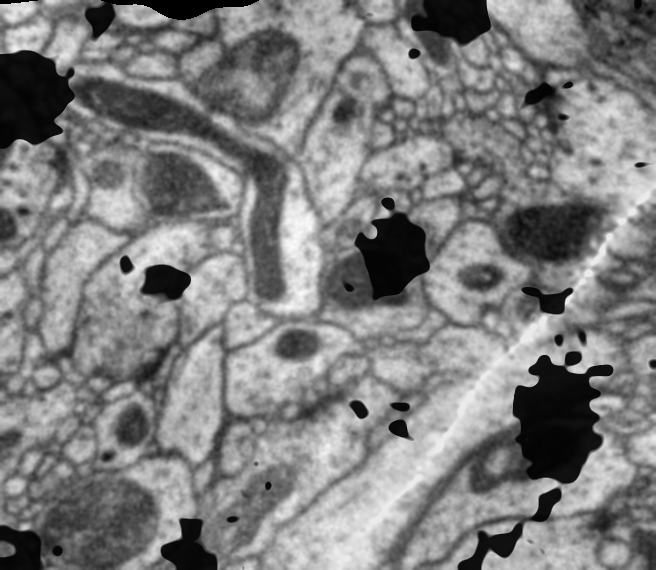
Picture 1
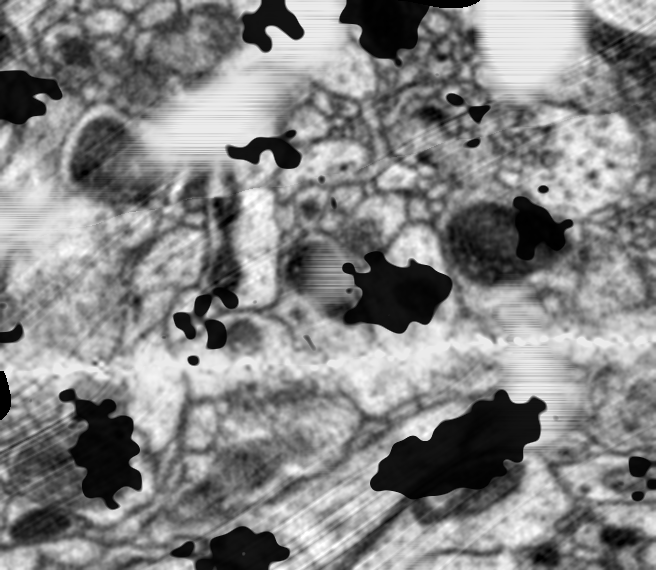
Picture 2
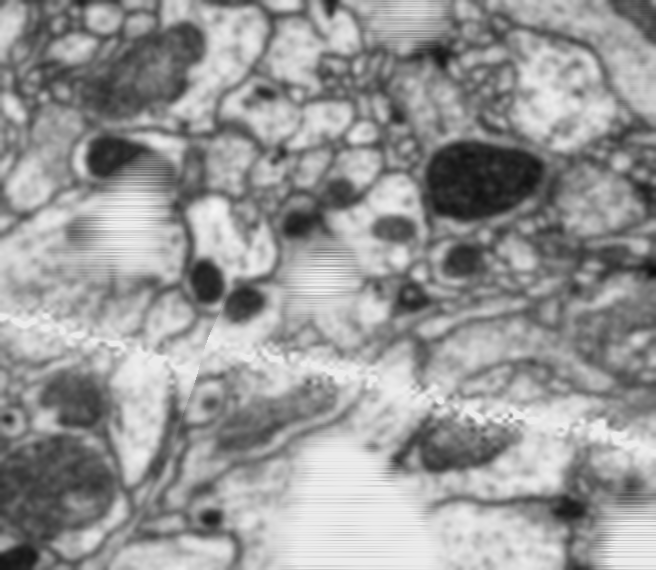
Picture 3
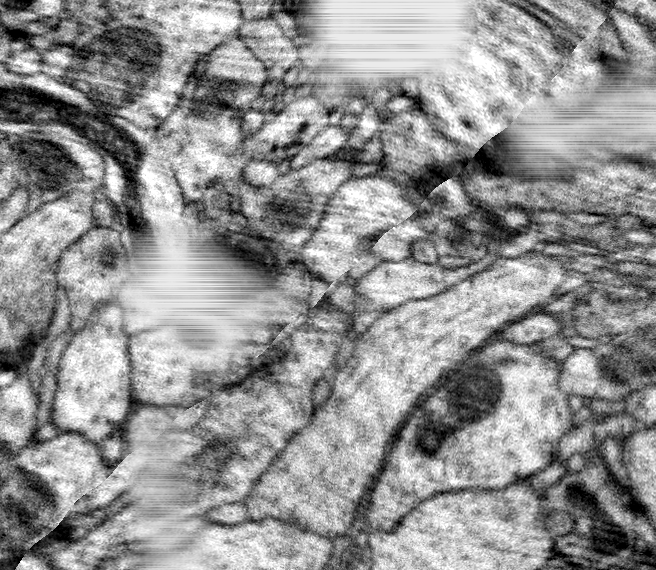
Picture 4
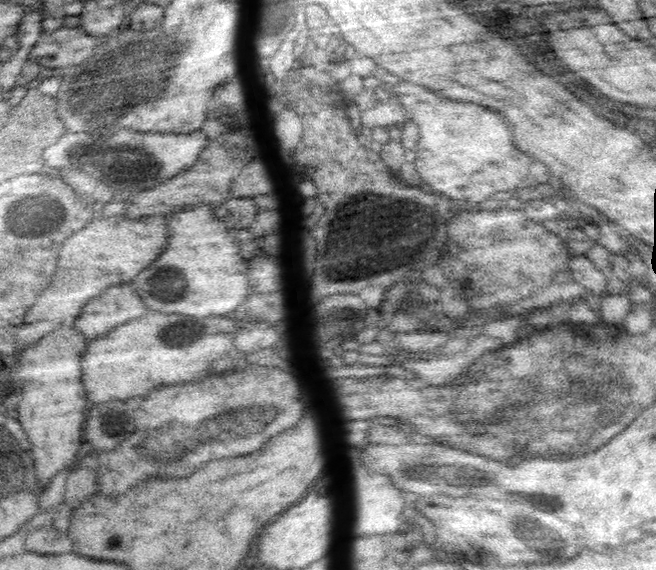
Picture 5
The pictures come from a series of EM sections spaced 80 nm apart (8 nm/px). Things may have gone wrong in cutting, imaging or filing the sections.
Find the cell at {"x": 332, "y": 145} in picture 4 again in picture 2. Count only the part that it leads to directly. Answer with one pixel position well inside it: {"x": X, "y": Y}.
{"x": 397, "y": 176}

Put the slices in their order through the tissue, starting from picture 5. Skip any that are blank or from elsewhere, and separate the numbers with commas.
5, 3, 2, 1, 4

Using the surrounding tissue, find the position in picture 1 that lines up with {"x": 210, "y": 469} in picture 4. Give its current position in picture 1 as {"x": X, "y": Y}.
{"x": 248, "y": 519}

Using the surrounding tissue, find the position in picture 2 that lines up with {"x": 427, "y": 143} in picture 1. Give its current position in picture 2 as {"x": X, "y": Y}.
{"x": 367, "y": 143}

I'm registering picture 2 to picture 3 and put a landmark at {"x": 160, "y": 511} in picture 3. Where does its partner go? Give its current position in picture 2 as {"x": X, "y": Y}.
{"x": 162, "y": 533}

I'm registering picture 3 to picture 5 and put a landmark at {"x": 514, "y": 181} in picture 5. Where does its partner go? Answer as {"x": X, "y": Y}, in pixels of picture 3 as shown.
{"x": 600, "y": 128}

